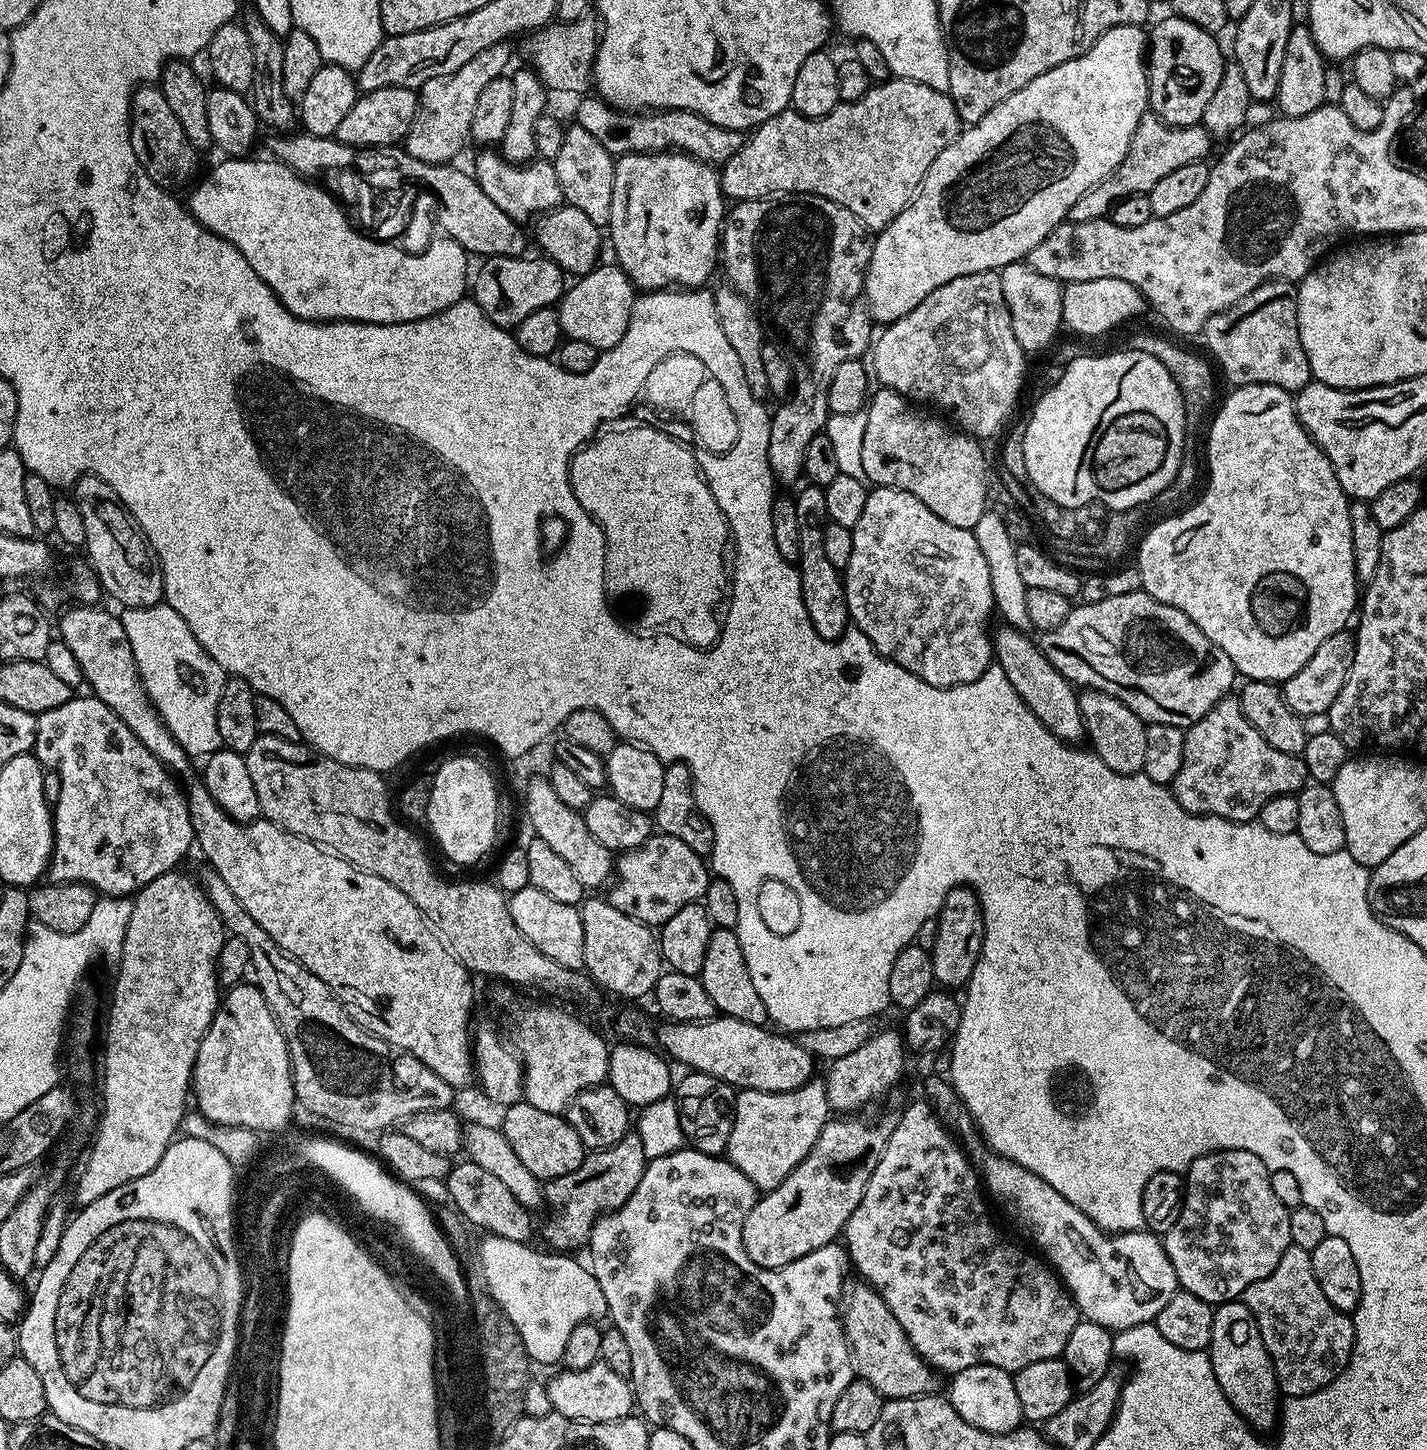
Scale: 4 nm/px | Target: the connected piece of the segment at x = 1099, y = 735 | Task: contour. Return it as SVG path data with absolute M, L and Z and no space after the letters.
M1085 688L1078 695L1078 710L1082 710L1082 722L1086 740L1091 751L1095 752L1110 770L1123 776L1135 776L1143 773L1146 762L1146 730L1148 725L1126 702L1114 698L1114 694L1106 694L1102 690Z

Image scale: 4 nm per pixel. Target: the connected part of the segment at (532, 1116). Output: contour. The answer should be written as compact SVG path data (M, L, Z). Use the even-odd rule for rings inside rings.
M527 1102L510 1104L503 1109L504 1124L502 1131L506 1142L510 1142L514 1154L526 1165L526 1170L534 1174L542 1182L562 1178L566 1174L574 1174L578 1166L582 1166L586 1149L582 1138L578 1138L578 1130L570 1126L570 1122L561 1114L546 1114L546 1110L537 1110Z

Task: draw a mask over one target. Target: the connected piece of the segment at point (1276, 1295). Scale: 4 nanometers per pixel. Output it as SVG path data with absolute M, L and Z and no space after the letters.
M1289 1244L1278 1266L1274 1266L1274 1270L1266 1274L1266 1278L1254 1282L1244 1291L1242 1302L1258 1322L1262 1342L1276 1371L1276 1383L1285 1397L1322 1390L1331 1380L1338 1378L1338 1374L1344 1370L1348 1359L1352 1357L1352 1347L1356 1345L1356 1327L1352 1324L1351 1315L1338 1311L1330 1302L1330 1298L1322 1294L1322 1286L1318 1286L1318 1278L1314 1278L1312 1254L1302 1250L1302 1246Z

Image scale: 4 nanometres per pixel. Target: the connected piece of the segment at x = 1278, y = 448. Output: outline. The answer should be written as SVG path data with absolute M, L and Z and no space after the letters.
M1242 384L1231 389L1232 393L1223 400L1215 409L1214 415L1211 417L1212 425L1207 425L1206 438L1208 434L1208 489L1204 492L1204 497L1197 502L1193 508L1188 508L1185 512L1180 512L1177 516L1172 516L1169 520L1160 520L1148 533L1144 536L1144 541L1140 544L1140 553L1134 560L1135 567L1140 569L1140 586L1149 596L1155 598L1158 602L1162 602L1166 606L1174 606L1174 610L1182 610L1186 614L1186 618L1190 618L1190 622L1194 622L1194 626L1198 626L1198 630L1202 630L1202 634L1206 634L1206 638L1210 638L1210 642L1214 642L1222 650L1226 650L1226 658L1230 658L1230 662L1236 667L1237 673L1241 677L1248 680L1271 680L1273 682L1283 682L1289 680L1294 674L1298 674L1298 670L1302 670L1302 666L1306 666L1306 662L1310 662L1310 658L1314 654L1314 650L1318 650L1318 646L1322 646L1322 642L1326 642L1326 638L1330 638L1330 634L1338 634L1345 631L1349 627L1348 619L1353 619L1354 613L1358 608L1358 581L1356 571L1354 570L1354 542L1350 542L1350 510L1348 509L1350 498L1342 490L1342 486L1338 482L1338 478L1334 474L1334 466L1326 458L1326 454L1314 441L1312 435L1304 429L1302 422L1296 416L1296 401L1293 393L1287 392L1285 388L1279 388L1273 384Z

